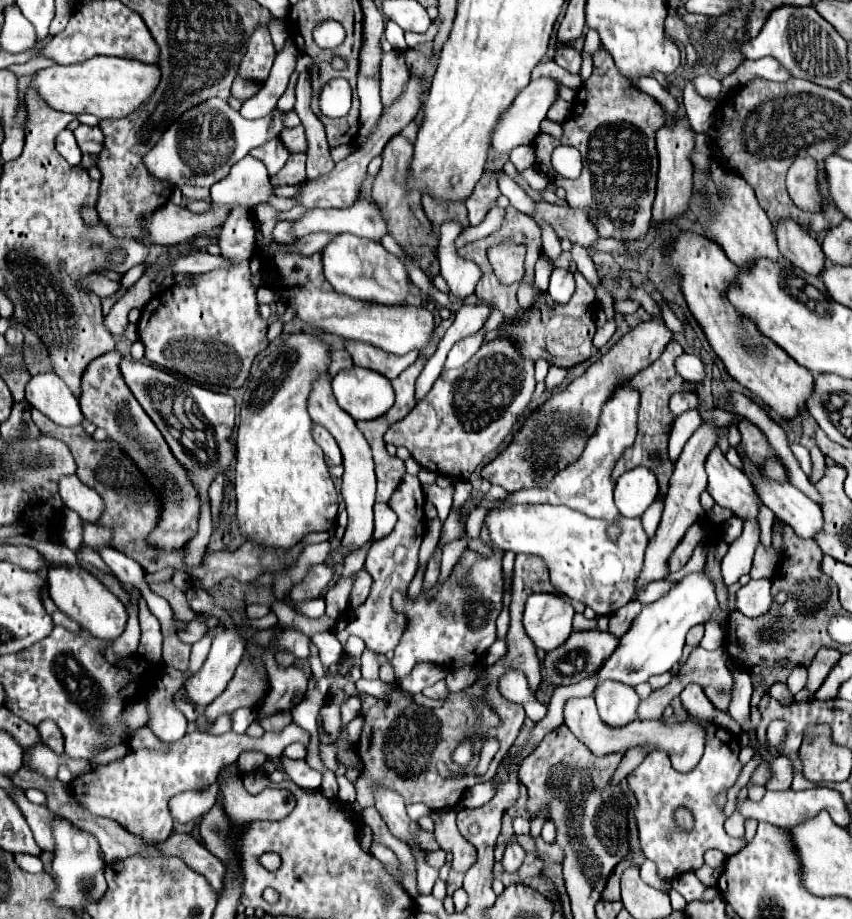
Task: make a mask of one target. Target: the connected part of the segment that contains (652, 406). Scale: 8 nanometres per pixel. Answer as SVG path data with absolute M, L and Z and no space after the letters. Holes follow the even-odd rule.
M671 341L669 345L667 345L667 349L661 353L661 357L655 361L655 363L651 363L647 369L643 369L643 371L639 371L633 379L631 379L631 387L639 387L639 393L641 393L641 407L639 407L639 433L637 433L637 439L635 439L635 443L631 445L631 447L627 447L625 451L623 451L623 455L617 459L617 463L615 463L615 469L613 469L613 481L617 481L619 479L619 475L623 475L623 473L627 473L629 469L633 469L633 467L639 467L639 465L645 465L645 467L655 467L653 471L657 471L657 481L659 481L659 495L661 495L661 499L665 499L665 495L667 495L667 485L669 485L669 477L671 477L671 473L673 473L673 463L671 463L671 459L669 459L669 455L667 455L667 439L669 439L669 431L671 431L671 427L673 427L673 421L675 421L675 415L671 413L671 409L669 409L669 399L671 399L671 395L673 393L679 393L679 391L685 391L683 389L683 377L677 373L677 369L675 369L675 359L677 357L681 357L685 351L683 351L683 347L679 345L679 343L675 343L675 341ZM651 455L659 455L659 457L663 457L663 463L661 465L655 465L649 457Z

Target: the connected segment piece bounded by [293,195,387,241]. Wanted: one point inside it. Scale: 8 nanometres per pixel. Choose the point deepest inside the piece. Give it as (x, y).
(364, 218)

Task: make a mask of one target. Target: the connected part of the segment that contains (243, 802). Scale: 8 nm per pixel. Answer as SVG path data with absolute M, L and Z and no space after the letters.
M227 775L219 785L223 791L223 803L235 829L241 829L249 821L269 819L277 821L287 817L295 809L295 797L287 789L263 789L263 793L251 795L243 789L239 775Z

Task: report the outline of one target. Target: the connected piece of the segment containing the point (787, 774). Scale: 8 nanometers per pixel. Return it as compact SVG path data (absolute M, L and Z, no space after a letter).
M777 757L767 765L771 769L771 775L769 775L767 783L765 783L765 789L771 789L771 791L789 789L791 787L791 779L793 779L791 761L787 757Z

